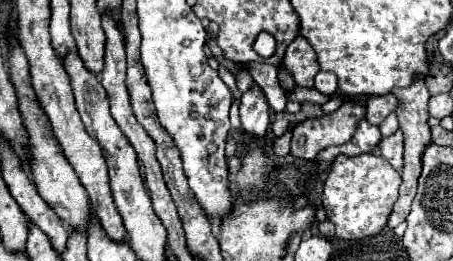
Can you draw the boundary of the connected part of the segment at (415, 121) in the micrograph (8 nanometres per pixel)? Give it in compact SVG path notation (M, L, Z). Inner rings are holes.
M416 77L410 87L404 89L392 89L392 93L398 99L398 109L396 115L400 119L400 129L404 131L404 169L402 169L402 185L400 185L400 197L392 209L392 215L388 219L388 227L396 227L406 219L410 213L410 203L416 195L416 179L420 175L420 153L424 151L424 145L430 143L430 127L428 127L428 87L424 77Z

